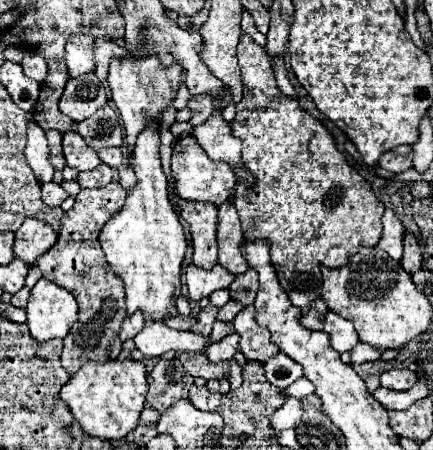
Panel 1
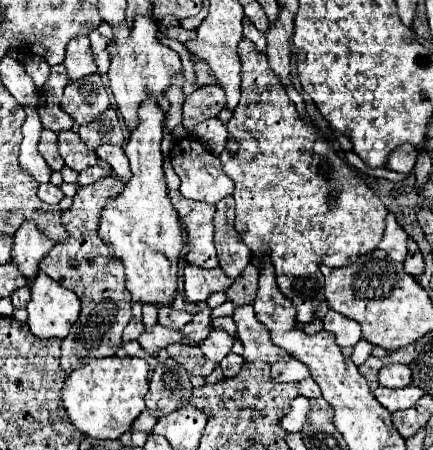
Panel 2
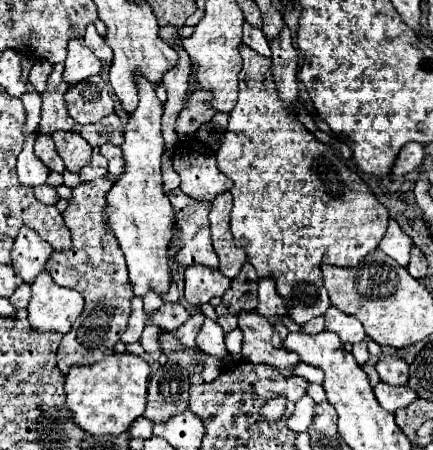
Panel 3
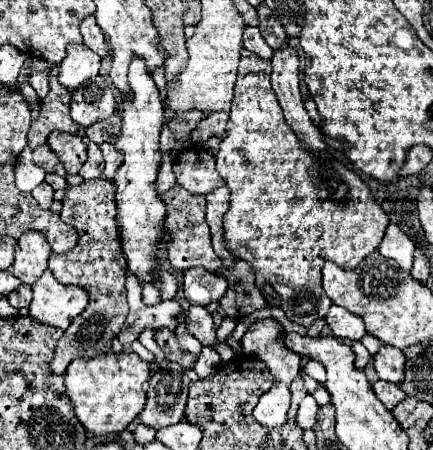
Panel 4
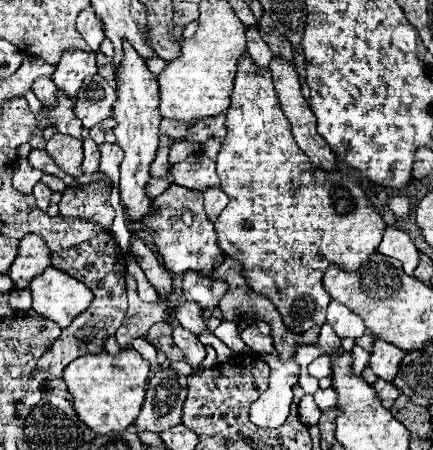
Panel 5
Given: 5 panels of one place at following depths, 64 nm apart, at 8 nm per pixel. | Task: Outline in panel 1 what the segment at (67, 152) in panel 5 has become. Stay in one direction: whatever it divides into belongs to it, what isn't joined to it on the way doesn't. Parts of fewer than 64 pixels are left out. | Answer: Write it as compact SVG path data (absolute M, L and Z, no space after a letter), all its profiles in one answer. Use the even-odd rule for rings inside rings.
M66 132L62 146L64 146L64 158L68 166L80 172L90 172L98 168L100 164L98 154L86 144L86 140L78 132Z

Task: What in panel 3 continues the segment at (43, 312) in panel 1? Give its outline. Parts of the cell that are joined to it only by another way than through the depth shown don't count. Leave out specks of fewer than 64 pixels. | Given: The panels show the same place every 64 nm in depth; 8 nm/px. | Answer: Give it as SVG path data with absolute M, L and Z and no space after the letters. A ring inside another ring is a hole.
M40 272L32 284L28 322L38 332L66 334L82 314L84 298L72 288L58 286L48 272Z

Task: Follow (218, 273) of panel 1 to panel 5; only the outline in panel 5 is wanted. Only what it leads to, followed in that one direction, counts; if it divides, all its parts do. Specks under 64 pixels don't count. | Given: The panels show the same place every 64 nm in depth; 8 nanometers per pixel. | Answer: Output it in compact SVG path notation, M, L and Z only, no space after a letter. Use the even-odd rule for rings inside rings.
M198 272L184 274L184 296L188 302L200 304L204 310L216 308L220 298L226 294L228 284L222 280L214 280L210 276L202 276Z

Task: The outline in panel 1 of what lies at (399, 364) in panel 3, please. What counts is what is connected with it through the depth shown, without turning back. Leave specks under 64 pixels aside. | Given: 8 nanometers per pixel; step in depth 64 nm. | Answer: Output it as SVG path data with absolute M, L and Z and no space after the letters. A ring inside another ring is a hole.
M388 370L380 376L382 386L390 388L390 390L400 390L406 392L416 384L416 372L412 370Z

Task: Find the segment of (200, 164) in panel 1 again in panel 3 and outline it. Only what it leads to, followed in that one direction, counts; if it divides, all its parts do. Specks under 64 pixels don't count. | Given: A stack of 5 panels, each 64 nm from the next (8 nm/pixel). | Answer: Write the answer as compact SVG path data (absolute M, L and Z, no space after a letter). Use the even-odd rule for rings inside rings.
M186 138L180 140L178 146L172 152L172 164L174 170L180 174L182 178L182 192L194 200L208 200L212 202L218 194L228 192L232 188L232 180L228 180L216 166L216 154L205 143L195 139Z

